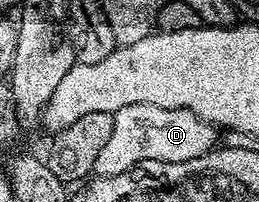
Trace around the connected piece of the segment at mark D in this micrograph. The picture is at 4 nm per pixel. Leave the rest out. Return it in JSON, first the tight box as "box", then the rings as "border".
{"box":[92,105,217,177],"border":[[[131,105],[112,114],[114,131],[102,147],[98,159],[94,159],[92,173],[96,177],[113,177],[129,173],[143,161],[169,161],[186,163],[186,159],[198,159],[217,144],[217,126],[200,120],[189,109],[163,109],[153,105]]]}

